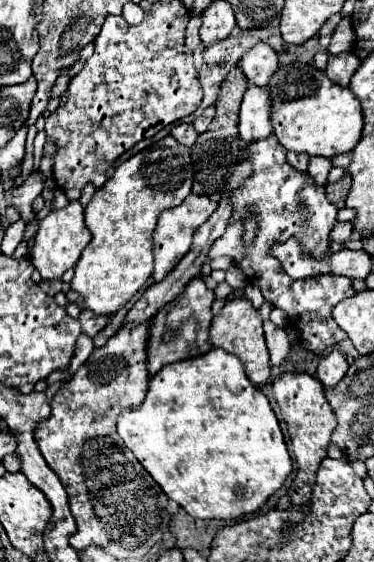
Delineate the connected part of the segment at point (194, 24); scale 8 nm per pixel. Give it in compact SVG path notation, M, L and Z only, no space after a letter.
M191 17L187 23L187 39L185 39L185 47L191 51L197 51L203 47L201 39L199 39L199 27L201 27L201 19L199 17Z

